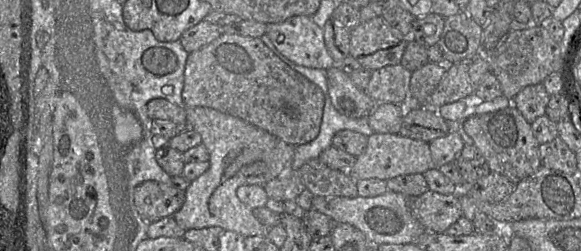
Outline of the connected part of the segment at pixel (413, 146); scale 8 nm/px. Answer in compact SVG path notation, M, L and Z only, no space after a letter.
M374 132L368 136L366 148L356 157L349 175L354 180L375 178L387 181L400 175L424 174L433 167L429 143L408 138L401 134Z

